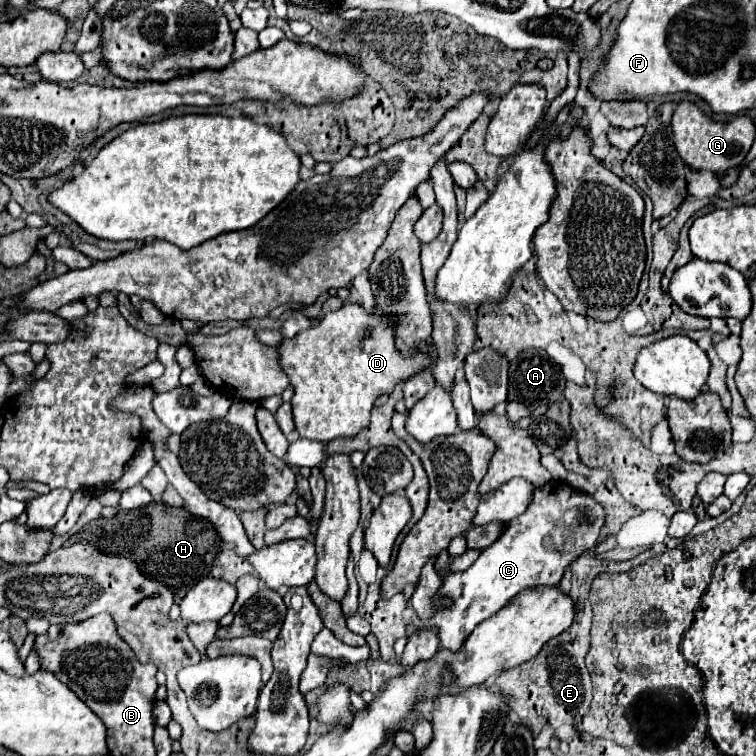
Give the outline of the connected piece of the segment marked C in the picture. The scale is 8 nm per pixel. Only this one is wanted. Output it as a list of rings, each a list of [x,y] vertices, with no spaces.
[[[562,480],[536,488],[526,512],[512,518],[498,540],[484,548],[468,570],[454,572],[444,578],[440,594],[450,596],[452,606],[436,612],[430,620],[414,616],[412,624],[416,628],[436,626],[442,648],[460,650],[464,638],[480,622],[502,610],[522,590],[556,586],[562,580],[564,570],[586,550],[596,546],[602,526],[604,506],[590,494],[580,492]]]

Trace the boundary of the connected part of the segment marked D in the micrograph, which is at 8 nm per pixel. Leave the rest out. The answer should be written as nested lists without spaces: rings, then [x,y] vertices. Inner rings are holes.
[[[344,302],[340,310],[336,312],[328,312],[320,324],[314,324],[312,328],[306,328],[306,330],[300,330],[294,338],[282,338],[280,346],[276,348],[278,350],[278,364],[280,368],[284,370],[284,374],[288,376],[290,384],[294,386],[294,396],[292,396],[292,414],[294,414],[294,430],[298,432],[300,438],[308,438],[308,440],[318,440],[318,442],[330,442],[330,440],[336,440],[336,438],[348,438],[352,434],[358,434],[360,428],[366,426],[368,422],[368,414],[372,410],[372,404],[374,400],[380,396],[380,394],[390,394],[394,390],[394,386],[398,382],[402,382],[408,374],[414,374],[416,370],[424,370],[424,360],[428,362],[428,358],[424,358],[424,354],[414,354],[412,358],[400,358],[400,352],[396,350],[394,346],[394,338],[392,338],[392,326],[388,326],[388,322],[382,318],[376,318],[372,314],[368,314],[360,304],[352,304],[352,302]]]

